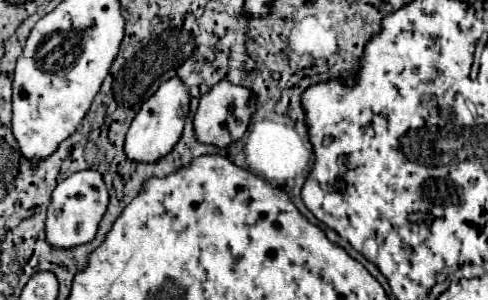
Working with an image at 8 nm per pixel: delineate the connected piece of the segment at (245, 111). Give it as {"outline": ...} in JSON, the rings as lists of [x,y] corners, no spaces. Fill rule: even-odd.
{"outline":[[[221,80],[211,88],[205,96],[199,100],[199,108],[193,116],[193,128],[195,138],[203,144],[213,144],[217,148],[227,148],[231,142],[239,140],[249,126],[249,118],[255,112],[255,104],[251,100],[251,92],[243,86],[227,84],[227,80]]]}

